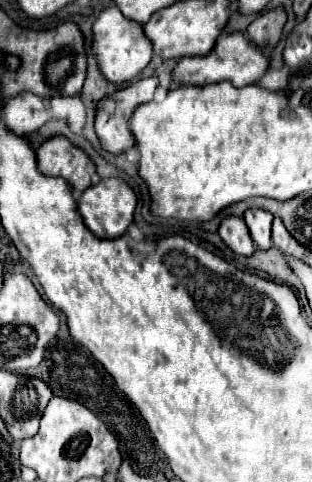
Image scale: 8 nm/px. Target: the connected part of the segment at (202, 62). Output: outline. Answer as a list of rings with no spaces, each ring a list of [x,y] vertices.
[[[233,31],[233,33],[223,33],[221,39],[217,39],[217,47],[207,57],[183,57],[175,71],[173,77],[179,79],[181,83],[193,83],[193,85],[205,85],[205,83],[217,83],[217,81],[229,81],[235,87],[245,87],[251,83],[257,83],[265,71],[269,69],[269,55],[263,47],[253,45],[245,33]]]

